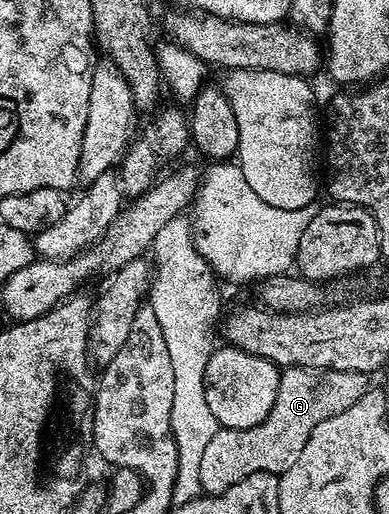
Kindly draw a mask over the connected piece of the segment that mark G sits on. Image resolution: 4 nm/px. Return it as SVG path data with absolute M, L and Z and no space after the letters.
M288 366L281 371L279 380L279 391L276 392L275 404L267 418L255 427L247 430L227 430L220 428L208 443L208 448L204 450L204 456L200 461L200 482L202 489L207 495L222 494L232 484L240 484L248 476L256 472L268 472L281 476L285 470L292 468L296 460L300 457L300 452L304 452L304 444L308 444L308 436L312 436L312 428L316 424L328 420L328 416L336 416L344 412L344 408L352 408L356 400L360 400L368 389L367 375L356 372L340 372L339 370L316 371L309 370L303 366Z

